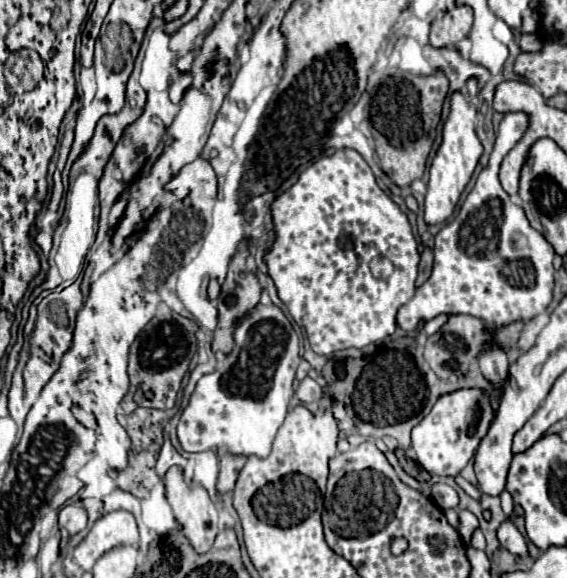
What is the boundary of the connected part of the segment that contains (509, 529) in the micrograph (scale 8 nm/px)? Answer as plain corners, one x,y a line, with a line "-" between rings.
504,520
500,524
500,528
498,528
498,540
512,554
516,554
516,556
528,556
526,540
524,540
524,536
518,532
518,528
510,520

